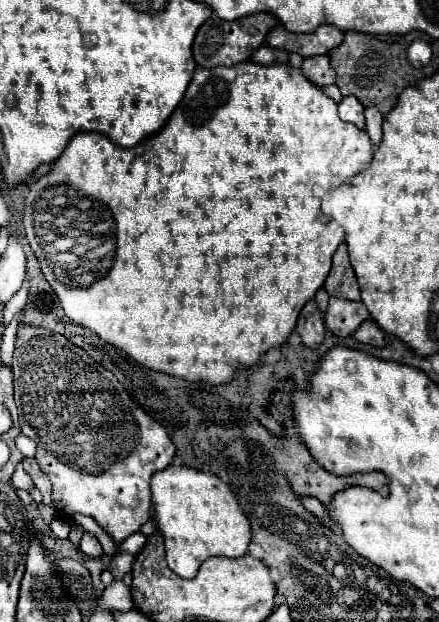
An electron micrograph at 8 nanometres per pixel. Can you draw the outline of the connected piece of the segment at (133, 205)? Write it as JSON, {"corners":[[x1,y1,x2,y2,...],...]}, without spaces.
{"corners":[[252,61,234,67,196,67,180,105,168,119,168,125,148,139,142,139,138,145,124,149,114,145,110,139,104,139,100,133,76,133,66,145,66,151,54,161,50,173,30,185,24,199,22,221,42,273,72,321,90,327,104,341,150,369,218,385,228,383,238,365,258,363,262,351,278,347,290,337,304,303,324,285,324,279,330,273,332,255,344,241,342,227,320,211,320,191,342,185,342,181,348,181,352,175,362,171,370,159,372,143,366,131,360,131,352,123,344,123,336,113,336,101,328,97,322,87,314,85,302,69,296,69,290,63,258,65]]}

